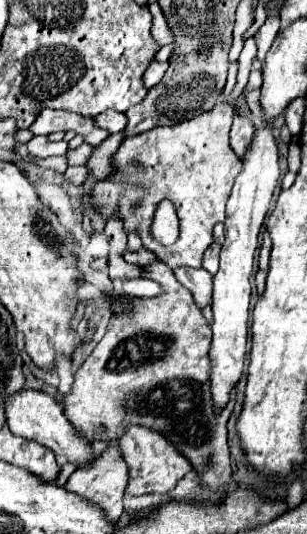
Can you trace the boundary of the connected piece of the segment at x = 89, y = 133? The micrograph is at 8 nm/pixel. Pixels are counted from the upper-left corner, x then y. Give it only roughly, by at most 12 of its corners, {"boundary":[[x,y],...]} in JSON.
{"boundary":[[42,109],[30,125],[34,135],[74,131],[84,143],[108,137],[92,119],[78,113]]}

